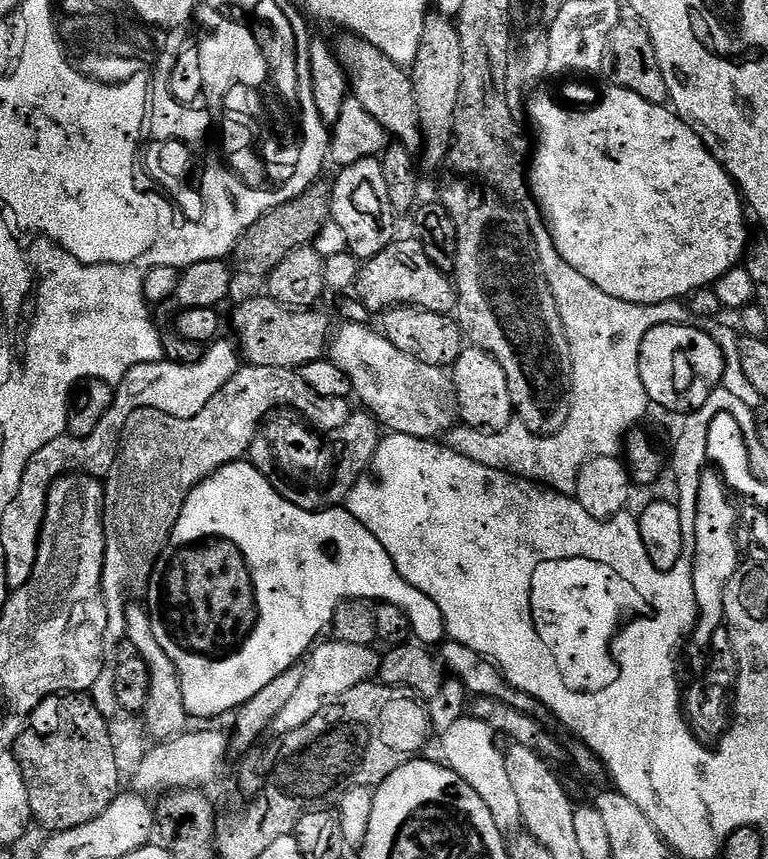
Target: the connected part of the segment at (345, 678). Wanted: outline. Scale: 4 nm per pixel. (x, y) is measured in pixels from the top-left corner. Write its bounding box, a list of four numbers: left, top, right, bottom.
[271,638,382,738]

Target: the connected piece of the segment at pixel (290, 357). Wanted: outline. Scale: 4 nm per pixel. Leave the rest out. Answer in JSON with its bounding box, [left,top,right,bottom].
[232,294,330,370]

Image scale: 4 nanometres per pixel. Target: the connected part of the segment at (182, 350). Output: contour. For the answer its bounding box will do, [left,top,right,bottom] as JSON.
[154,260,232,364]

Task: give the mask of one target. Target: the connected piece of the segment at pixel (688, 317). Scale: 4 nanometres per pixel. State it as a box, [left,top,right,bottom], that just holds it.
[446,219,694,497]

